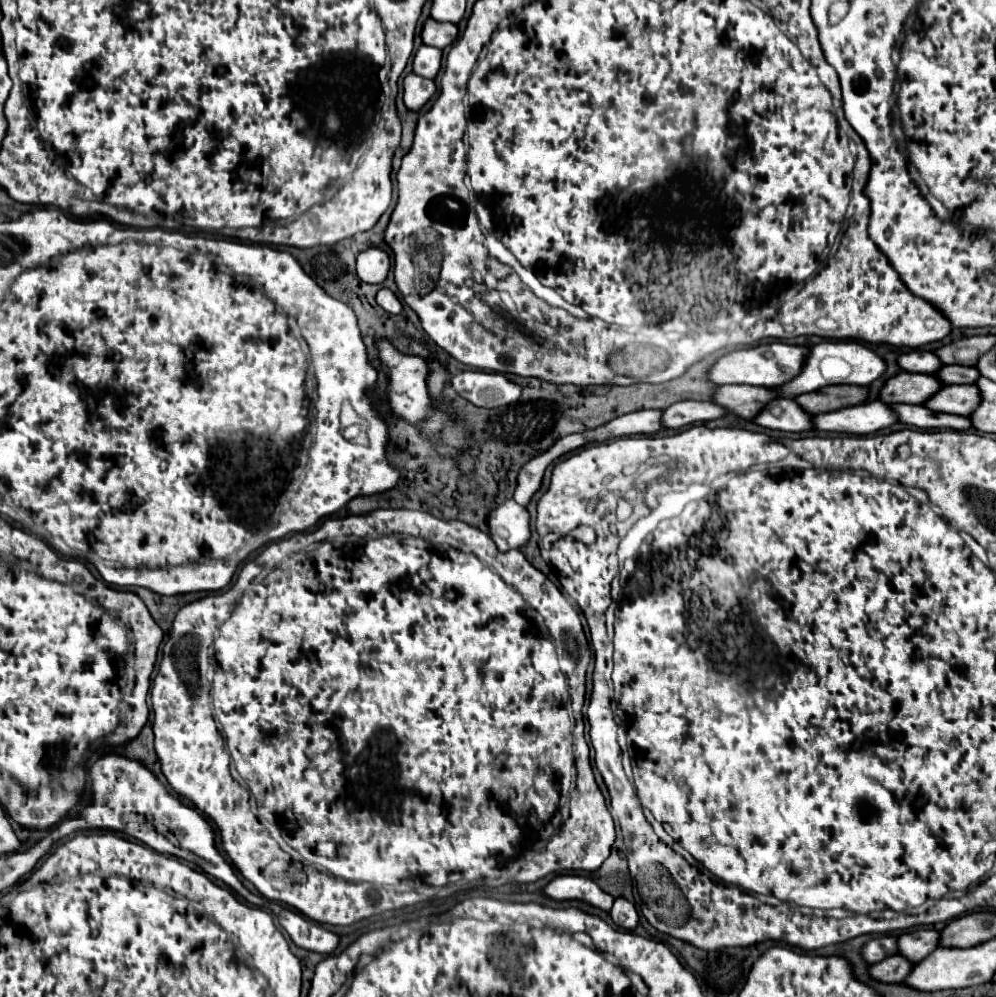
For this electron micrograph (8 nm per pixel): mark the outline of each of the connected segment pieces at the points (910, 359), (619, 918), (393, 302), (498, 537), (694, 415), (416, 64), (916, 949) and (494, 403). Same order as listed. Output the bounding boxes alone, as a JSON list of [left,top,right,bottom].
[[897,351,943,373],[611,897,639,931],[377,287,403,315],[487,499,531,551],[663,401,727,429],[413,45,441,79],[899,929,941,963],[451,371,519,407]]

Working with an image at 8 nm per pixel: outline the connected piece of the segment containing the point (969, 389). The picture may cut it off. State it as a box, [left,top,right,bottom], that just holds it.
[925,385,979,417]

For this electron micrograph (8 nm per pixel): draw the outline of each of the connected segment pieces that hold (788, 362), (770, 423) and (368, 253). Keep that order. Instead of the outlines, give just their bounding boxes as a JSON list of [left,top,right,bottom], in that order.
[[709,343,809,387],[755,399,813,433],[357,247,389,283]]

